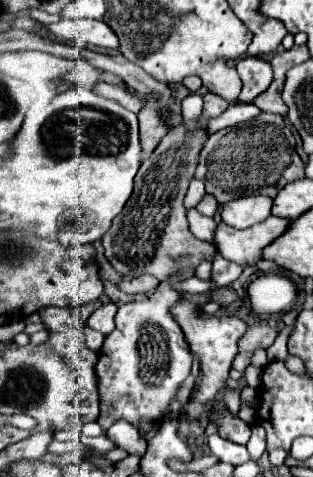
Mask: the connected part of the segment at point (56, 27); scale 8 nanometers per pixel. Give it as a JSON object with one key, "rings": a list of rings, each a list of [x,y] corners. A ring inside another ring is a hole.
{"rings":[[[60,20],[56,24],[46,26],[58,40],[64,42],[76,42],[78,46],[100,46],[100,48],[112,48],[116,50],[120,44],[116,40],[116,34],[100,20]]]}

